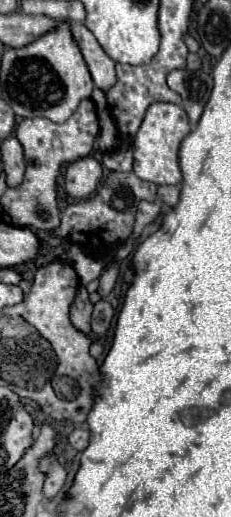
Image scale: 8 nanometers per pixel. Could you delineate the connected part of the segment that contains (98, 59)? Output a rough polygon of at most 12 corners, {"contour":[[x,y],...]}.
{"contour":[[71,23],[95,85],[115,83],[115,61],[101,49],[83,23]]}

